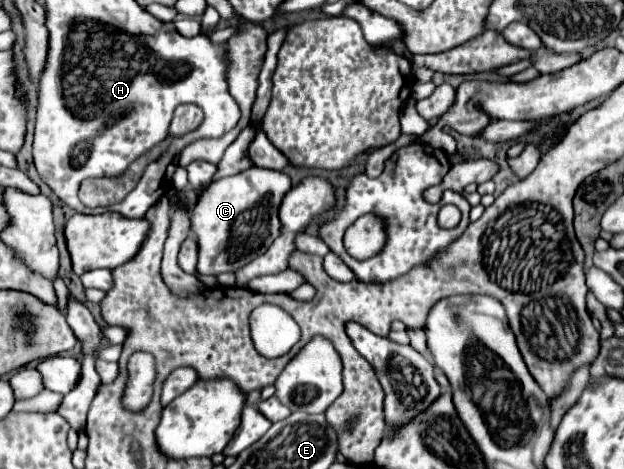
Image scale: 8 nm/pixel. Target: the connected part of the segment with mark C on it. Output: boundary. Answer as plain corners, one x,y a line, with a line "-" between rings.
259,166
213,182
199,196
191,212
191,230
199,240
197,274
219,276
221,272
235,272
267,252
271,242
279,236
277,208
289,188
291,178
285,172

